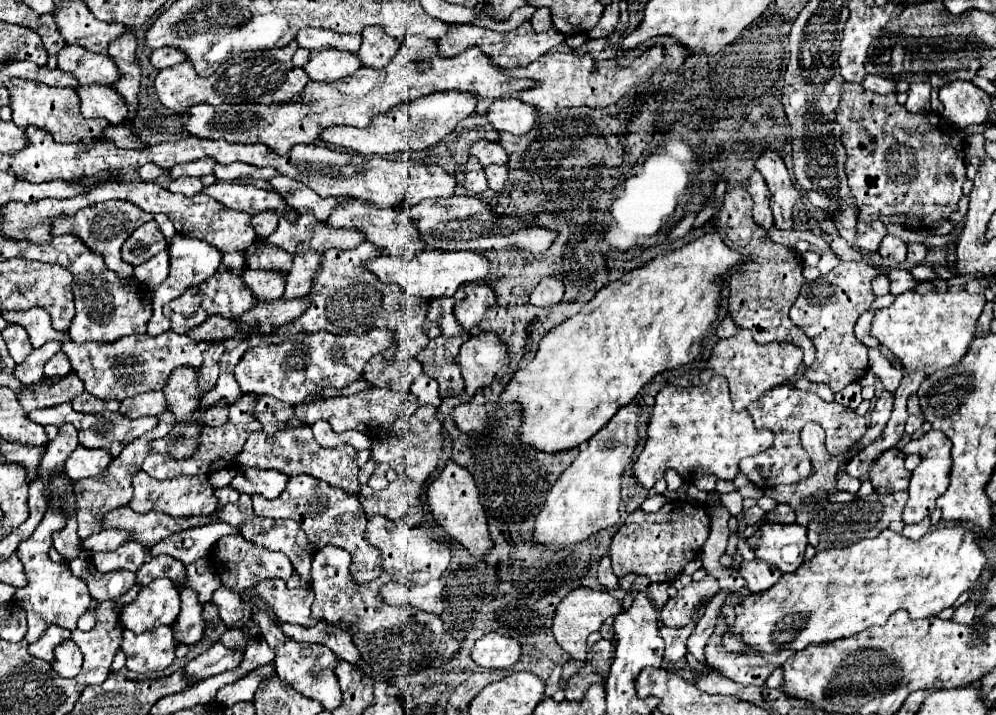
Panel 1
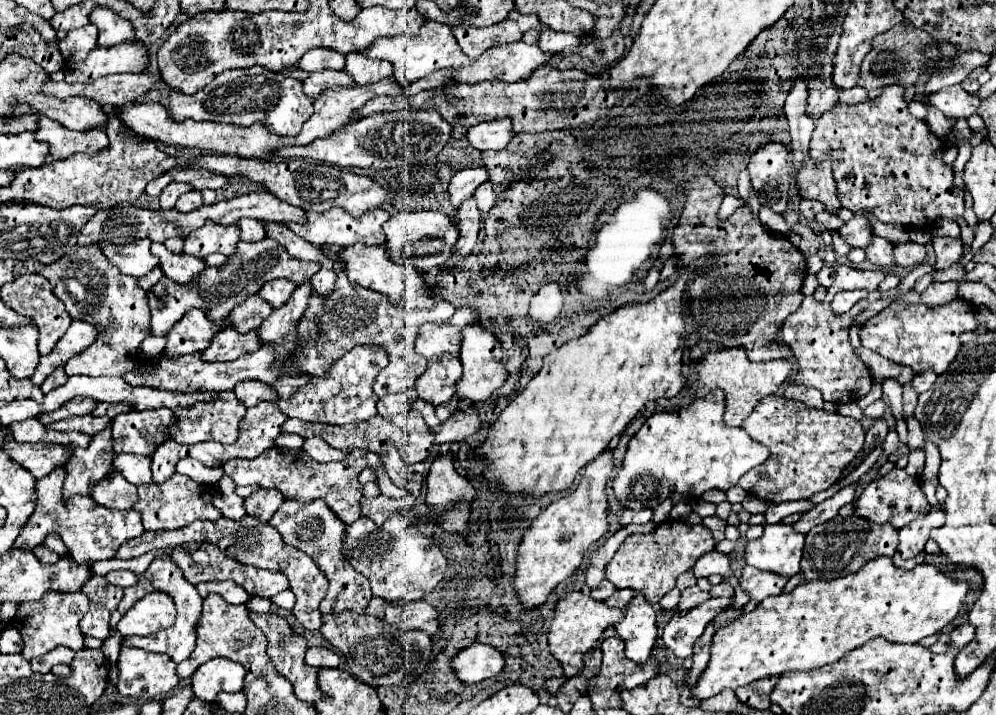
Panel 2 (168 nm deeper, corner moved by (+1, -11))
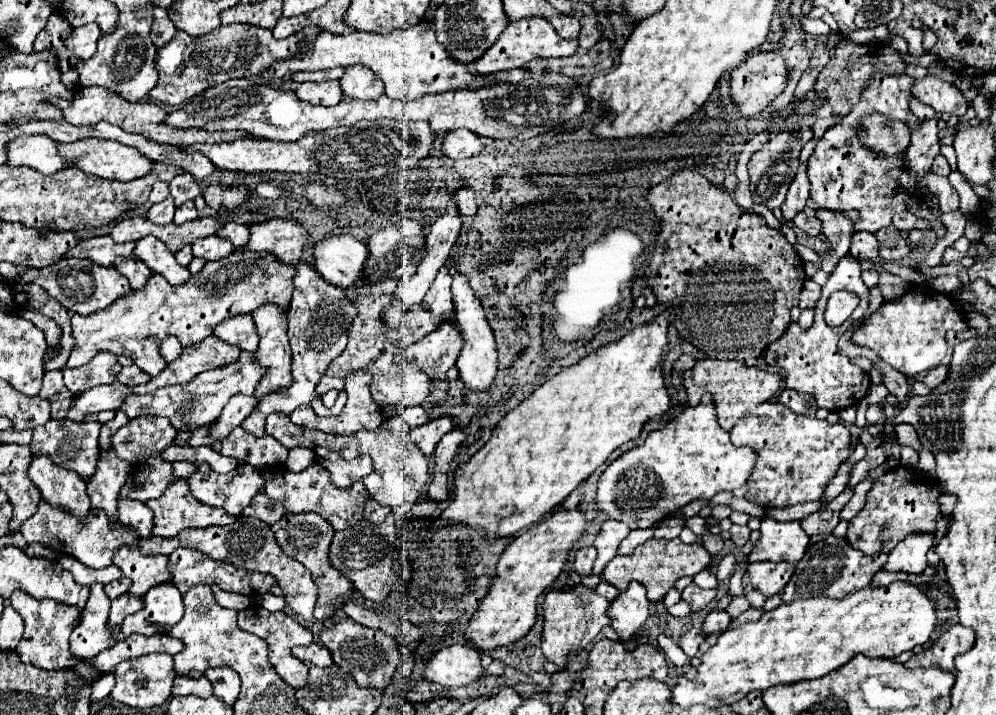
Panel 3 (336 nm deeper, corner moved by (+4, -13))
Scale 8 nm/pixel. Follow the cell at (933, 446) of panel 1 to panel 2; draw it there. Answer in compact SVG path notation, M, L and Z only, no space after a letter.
M931 510L925 516L917 516L911 524L899 530L899 548L903 560L915 558L925 550L925 544L929 540L929 532L933 528L941 528L945 524L945 512L943 510Z

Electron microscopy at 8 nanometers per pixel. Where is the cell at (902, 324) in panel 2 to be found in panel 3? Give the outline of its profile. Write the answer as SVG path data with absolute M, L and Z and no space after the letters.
M914 286L914 288L908 288L908 292L902 298L898 298L894 302L886 302L858 330L854 330L852 342L876 350L880 354L880 358L886 364L890 364L892 368L896 368L898 372L902 372L906 376L916 376L920 372L928 372L928 370L936 368L942 362L942 358L946 356L946 332L948 330L964 332L966 328L968 328L968 324L966 324L962 312L958 310L958 306L954 304L954 300L948 294L936 292L932 286Z

